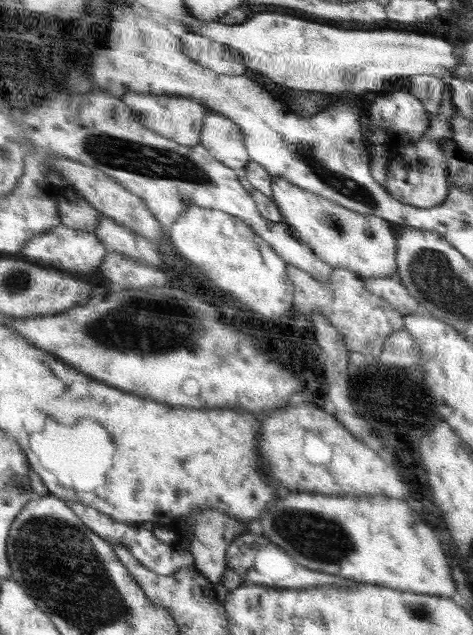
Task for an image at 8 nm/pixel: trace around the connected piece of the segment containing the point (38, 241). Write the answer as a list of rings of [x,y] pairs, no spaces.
[[[61,224],[29,239],[29,242],[25,242],[25,246],[20,252],[29,261],[43,265],[43,268],[57,269],[60,272],[69,272],[69,274],[80,277],[83,273],[93,273],[97,268],[100,269],[101,260],[107,251],[95,232]]]

